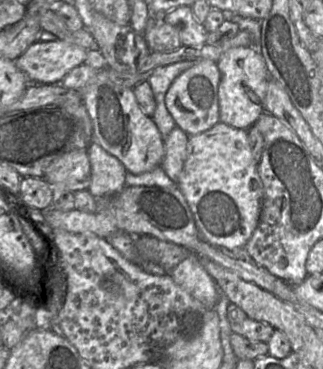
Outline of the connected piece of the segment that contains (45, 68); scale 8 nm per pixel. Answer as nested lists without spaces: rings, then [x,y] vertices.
[[[63,39],[35,41],[16,60],[30,83],[57,84],[74,67],[84,63],[88,50]]]

